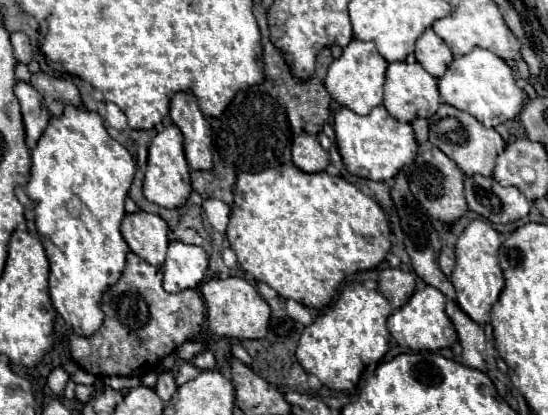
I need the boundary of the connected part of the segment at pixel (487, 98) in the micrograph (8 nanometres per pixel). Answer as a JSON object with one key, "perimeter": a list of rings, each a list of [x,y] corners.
{"perimeter":[[[474,48],[470,54],[454,58],[446,74],[438,80],[438,90],[446,104],[472,114],[486,128],[490,128],[490,122],[498,116],[514,120],[524,106],[524,92],[516,86],[512,68],[484,48]]]}

